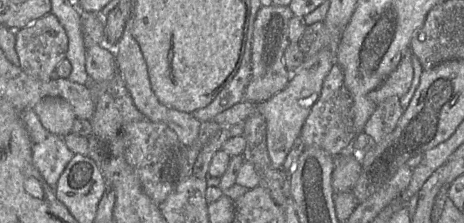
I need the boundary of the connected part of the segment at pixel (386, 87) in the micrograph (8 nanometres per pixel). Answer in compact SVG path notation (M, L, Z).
M408 48L396 69L379 87L368 93L368 98L376 105L379 105L389 97L397 96L401 98L407 93L413 81L412 55L411 48Z

